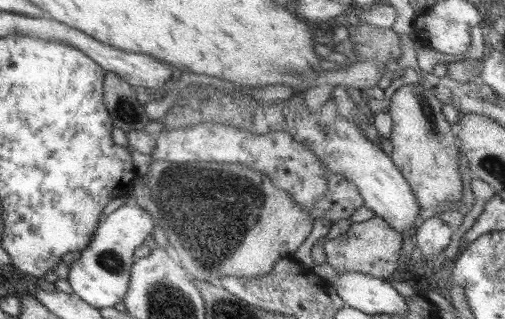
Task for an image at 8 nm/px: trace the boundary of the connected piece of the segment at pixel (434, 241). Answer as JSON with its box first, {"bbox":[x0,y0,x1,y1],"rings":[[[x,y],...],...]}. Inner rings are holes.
{"bbox":[414,214,454,259],"rings":[[[436,214],[419,222],[414,239],[423,256],[427,255],[429,258],[436,259],[442,256],[449,246],[454,232],[453,228]]]}

